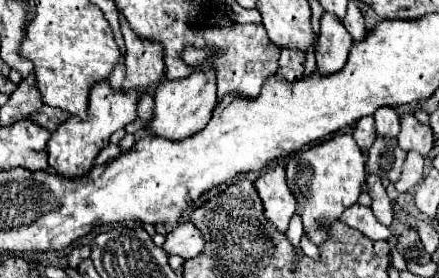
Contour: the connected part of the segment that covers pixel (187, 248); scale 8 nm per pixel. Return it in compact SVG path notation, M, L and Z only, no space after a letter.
M179 223L165 235L163 251L167 255L179 255L183 259L191 259L201 253L203 245L205 245L205 241L201 241L201 233L197 233L197 229L193 229L193 225Z

